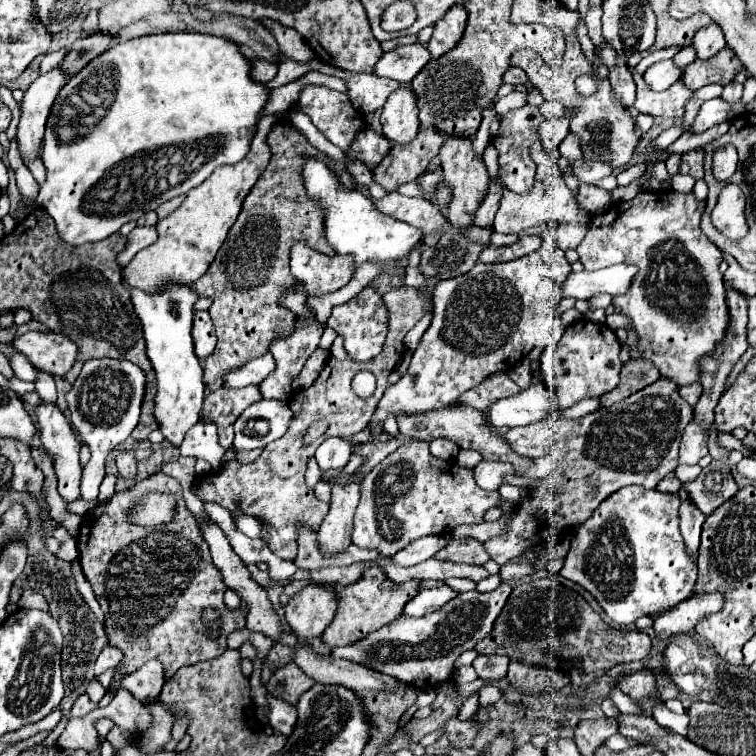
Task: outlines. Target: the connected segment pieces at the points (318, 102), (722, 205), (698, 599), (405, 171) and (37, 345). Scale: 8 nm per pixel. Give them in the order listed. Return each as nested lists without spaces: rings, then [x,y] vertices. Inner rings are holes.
[[[304,86],[298,104],[312,118],[312,124],[342,150],[348,150],[358,132],[366,128],[364,116],[354,110],[348,96],[326,86]]]
[[[736,184],[724,186],[710,214],[712,224],[729,239],[744,238],[749,230],[744,206],[746,206],[746,200],[744,200],[742,190]]]
[[[702,594],[694,596],[686,602],[680,602],[678,608],[672,608],[654,620],[654,634],[658,640],[668,640],[674,634],[686,634],[708,614],[720,612],[724,606],[724,596],[716,594]]]
[[[426,128],[420,130],[410,144],[394,146],[380,166],[374,168],[374,182],[378,182],[386,192],[396,192],[398,186],[416,180],[438,154],[442,140],[444,136],[440,136],[440,132]]]
[[[26,332],[14,338],[12,346],[24,354],[34,368],[50,376],[66,374],[78,356],[78,346],[54,332]]]

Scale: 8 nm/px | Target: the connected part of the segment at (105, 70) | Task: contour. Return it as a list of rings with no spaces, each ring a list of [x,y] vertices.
[[[170,32],[116,44],[70,78],[46,120],[42,148],[46,180],[36,198],[36,204],[54,218],[60,238],[74,246],[100,242],[122,224],[200,186],[218,166],[240,162],[250,150],[256,114],[268,100],[264,84],[252,82],[248,74],[250,62],[230,40],[214,34]]]

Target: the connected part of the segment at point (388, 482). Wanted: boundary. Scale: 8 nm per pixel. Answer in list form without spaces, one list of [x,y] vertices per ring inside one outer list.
[[[404,440],[398,450],[386,456],[380,464],[376,464],[360,482],[360,504],[354,514],[354,534],[352,542],[360,548],[378,550],[384,556],[394,556],[412,540],[428,536],[428,534],[448,534],[460,524],[478,524],[488,508],[500,502],[498,492],[484,492],[478,488],[474,480],[474,472],[458,466],[456,460],[440,460],[434,458],[428,450],[426,442],[420,440]]]

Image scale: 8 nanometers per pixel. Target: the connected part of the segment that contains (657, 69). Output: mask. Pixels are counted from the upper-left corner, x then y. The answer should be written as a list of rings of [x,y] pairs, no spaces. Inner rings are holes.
[[[662,60],[652,64],[646,72],[644,72],[644,80],[646,84],[654,90],[654,92],[662,92],[666,88],[670,88],[676,80],[682,78],[682,68],[678,68],[674,64],[674,60]]]

